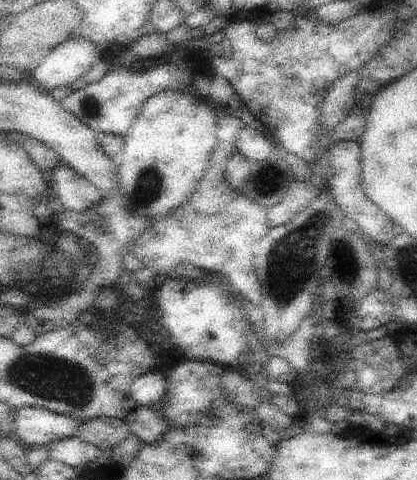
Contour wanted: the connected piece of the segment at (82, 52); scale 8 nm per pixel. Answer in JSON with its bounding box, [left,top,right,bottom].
[27,38,101,91]

